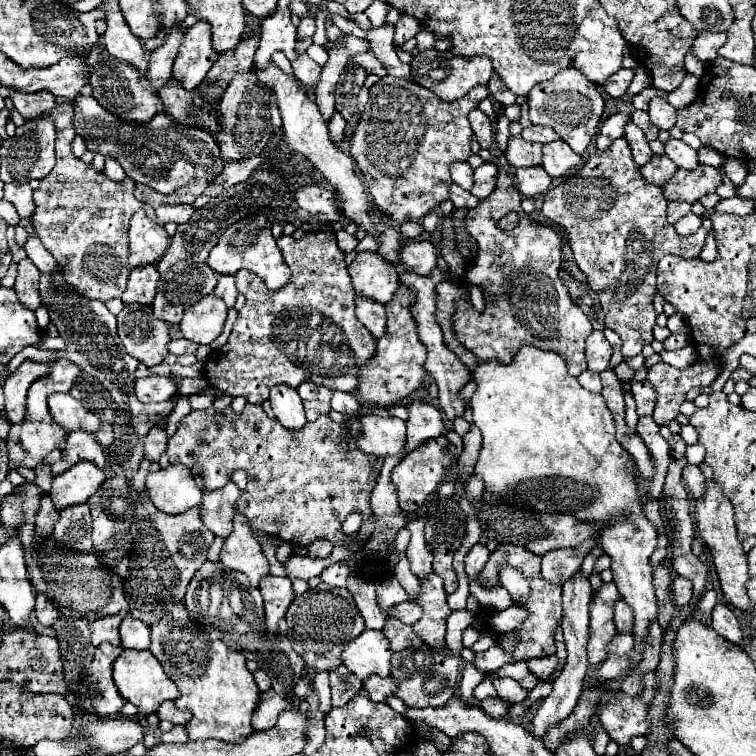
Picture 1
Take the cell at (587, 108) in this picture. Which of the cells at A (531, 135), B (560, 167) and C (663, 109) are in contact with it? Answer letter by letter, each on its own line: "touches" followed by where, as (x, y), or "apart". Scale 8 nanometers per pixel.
A: touches (550, 127)
B: touches (570, 146)
C: apart

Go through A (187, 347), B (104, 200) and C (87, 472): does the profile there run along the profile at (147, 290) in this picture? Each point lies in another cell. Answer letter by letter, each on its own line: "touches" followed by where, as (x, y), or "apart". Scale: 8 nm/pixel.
A: apart
B: touches (127, 283)
C: apart

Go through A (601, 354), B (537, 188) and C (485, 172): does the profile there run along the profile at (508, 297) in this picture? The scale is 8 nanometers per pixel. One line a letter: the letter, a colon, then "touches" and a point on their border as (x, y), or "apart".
A: touches (585, 349)
B: touches (515, 185)
C: touches (495, 185)

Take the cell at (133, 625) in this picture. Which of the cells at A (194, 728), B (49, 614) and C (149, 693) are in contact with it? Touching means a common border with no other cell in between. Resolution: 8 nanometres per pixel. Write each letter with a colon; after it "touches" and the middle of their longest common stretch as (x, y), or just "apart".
A: touches (149, 636)
B: apart
C: touches (135, 649)

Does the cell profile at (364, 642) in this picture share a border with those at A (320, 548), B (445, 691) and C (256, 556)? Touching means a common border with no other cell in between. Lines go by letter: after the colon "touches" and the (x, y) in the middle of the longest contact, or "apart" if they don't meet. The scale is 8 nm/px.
A: apart
B: touches (390, 664)
C: apart

